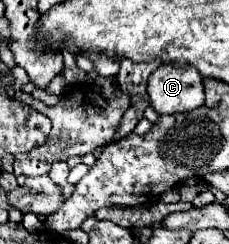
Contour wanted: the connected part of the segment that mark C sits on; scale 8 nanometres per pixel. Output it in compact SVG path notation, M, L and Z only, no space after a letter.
M161 65L151 73L147 93L159 115L189 113L203 105L201 75L191 65Z

